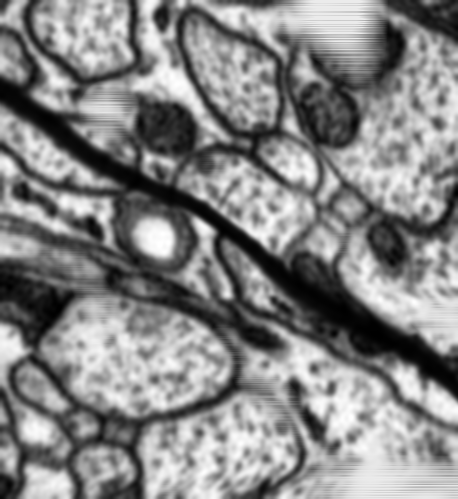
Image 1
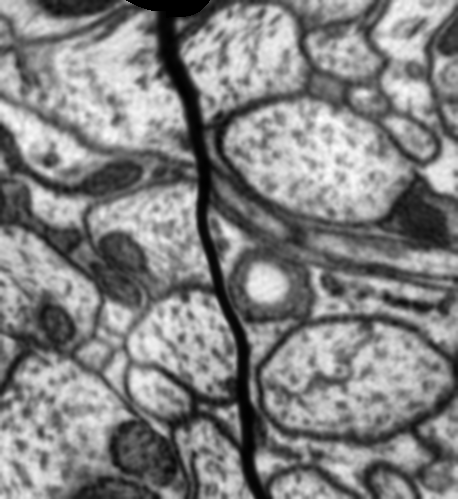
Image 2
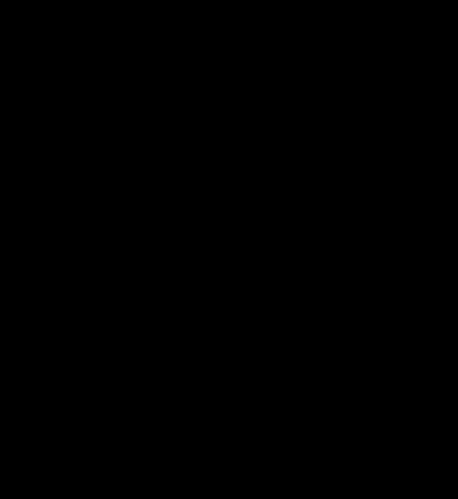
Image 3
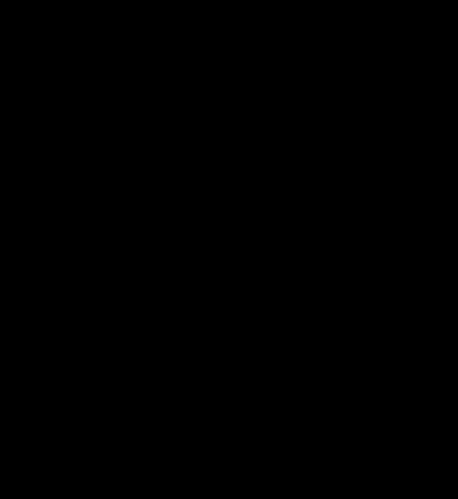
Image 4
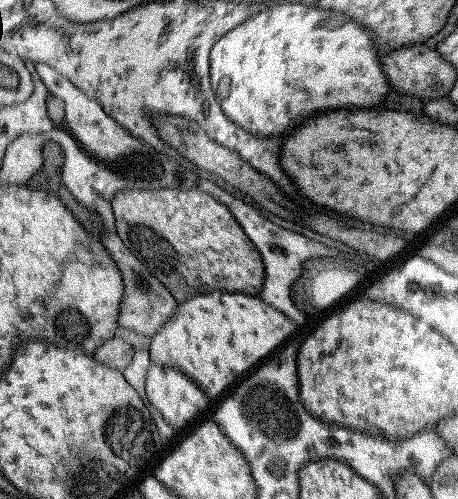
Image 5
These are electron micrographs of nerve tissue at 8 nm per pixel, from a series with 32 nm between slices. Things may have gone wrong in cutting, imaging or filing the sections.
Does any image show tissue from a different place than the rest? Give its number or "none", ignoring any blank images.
none

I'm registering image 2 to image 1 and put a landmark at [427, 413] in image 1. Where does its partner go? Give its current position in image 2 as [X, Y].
[44, 118]

